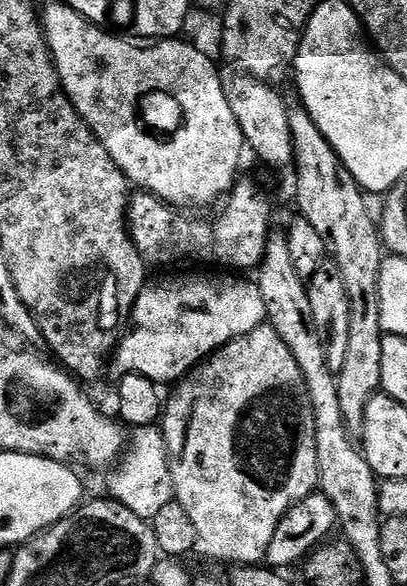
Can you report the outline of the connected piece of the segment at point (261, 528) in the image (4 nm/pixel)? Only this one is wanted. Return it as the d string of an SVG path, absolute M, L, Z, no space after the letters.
M270 326L255 328L231 344L237 362L243 368L249 362L247 368L251 372L247 374L251 374L251 380L243 380L241 388L239 380L233 382L235 396L231 396L231 412L227 416L186 421L187 437L179 461L174 461L170 469L171 487L174 499L189 514L189 522L193 522L198 555L220 560L226 566L258 565L266 557L270 540L291 505L314 493L319 484L315 426L302 371L277 330Z

